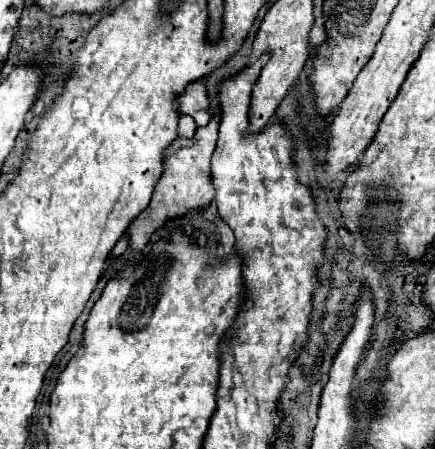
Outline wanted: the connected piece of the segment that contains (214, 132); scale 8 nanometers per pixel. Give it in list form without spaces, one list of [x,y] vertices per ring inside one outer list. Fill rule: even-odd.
[[[214,117],[206,127],[196,129],[196,135],[188,141],[184,137],[178,137],[164,153],[164,173],[154,189],[150,205],[130,223],[130,249],[142,251],[142,247],[148,243],[150,235],[164,225],[164,221],[172,217],[180,217],[190,209],[204,209],[214,199],[214,187],[198,187],[198,173],[210,175],[210,157],[214,153],[218,139],[218,117]]]

